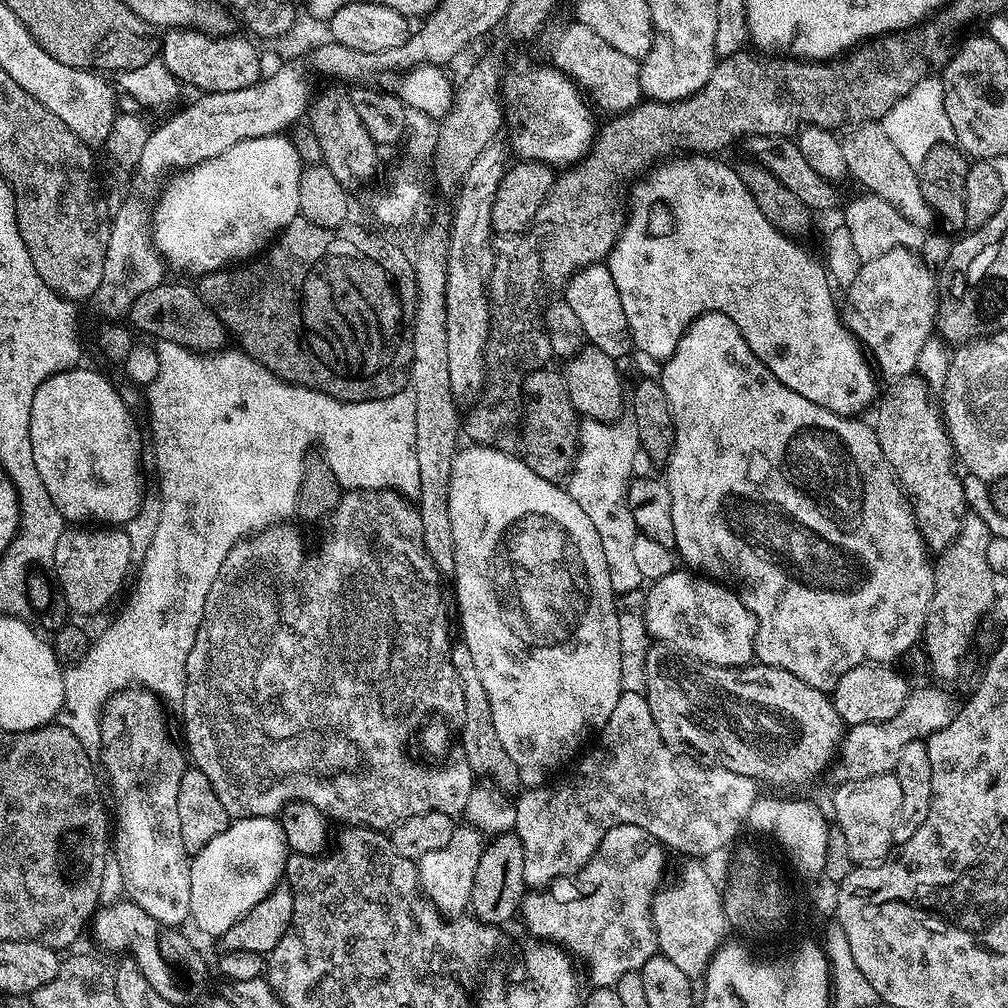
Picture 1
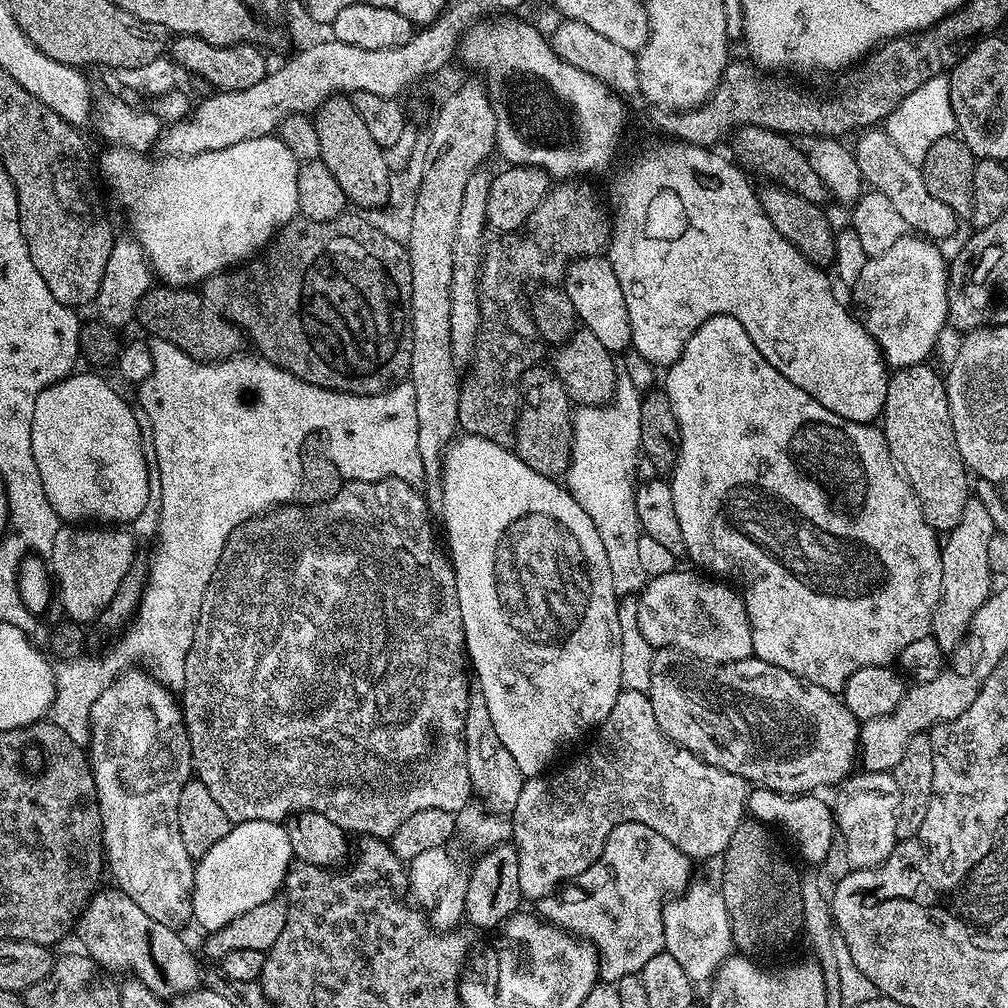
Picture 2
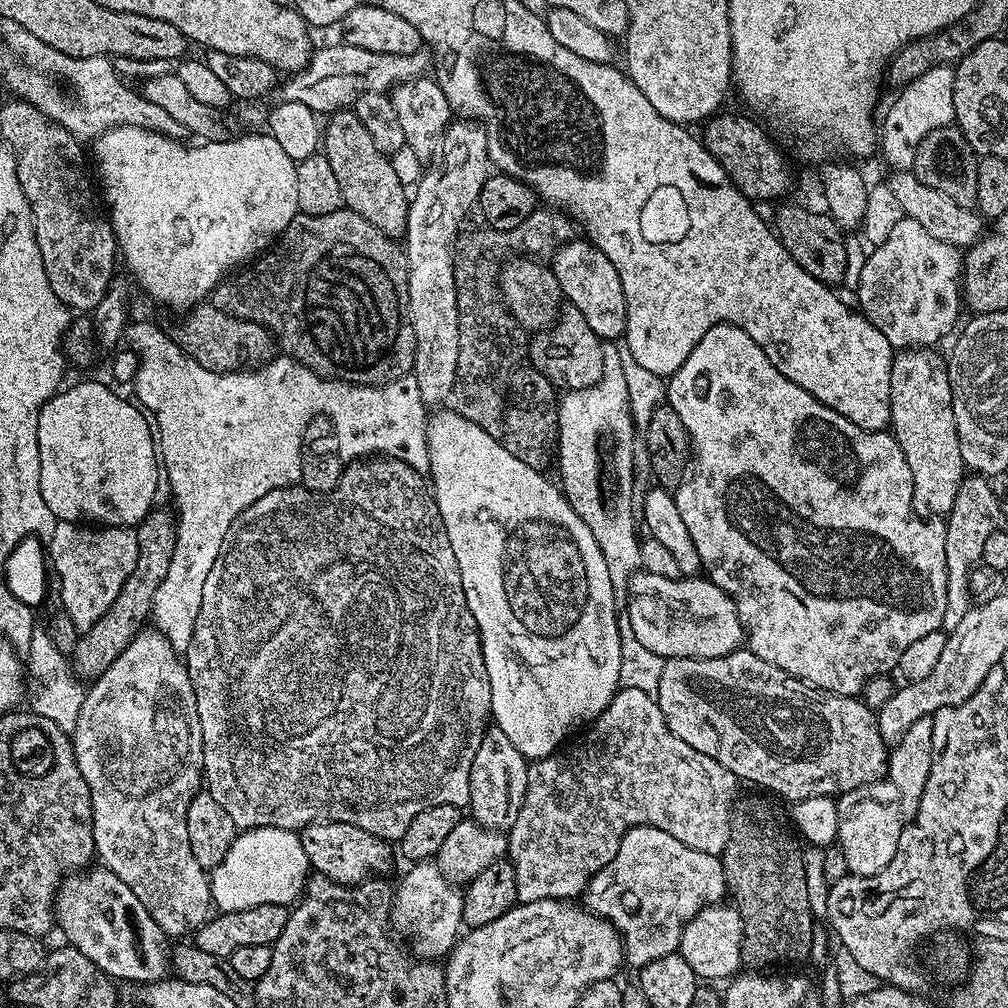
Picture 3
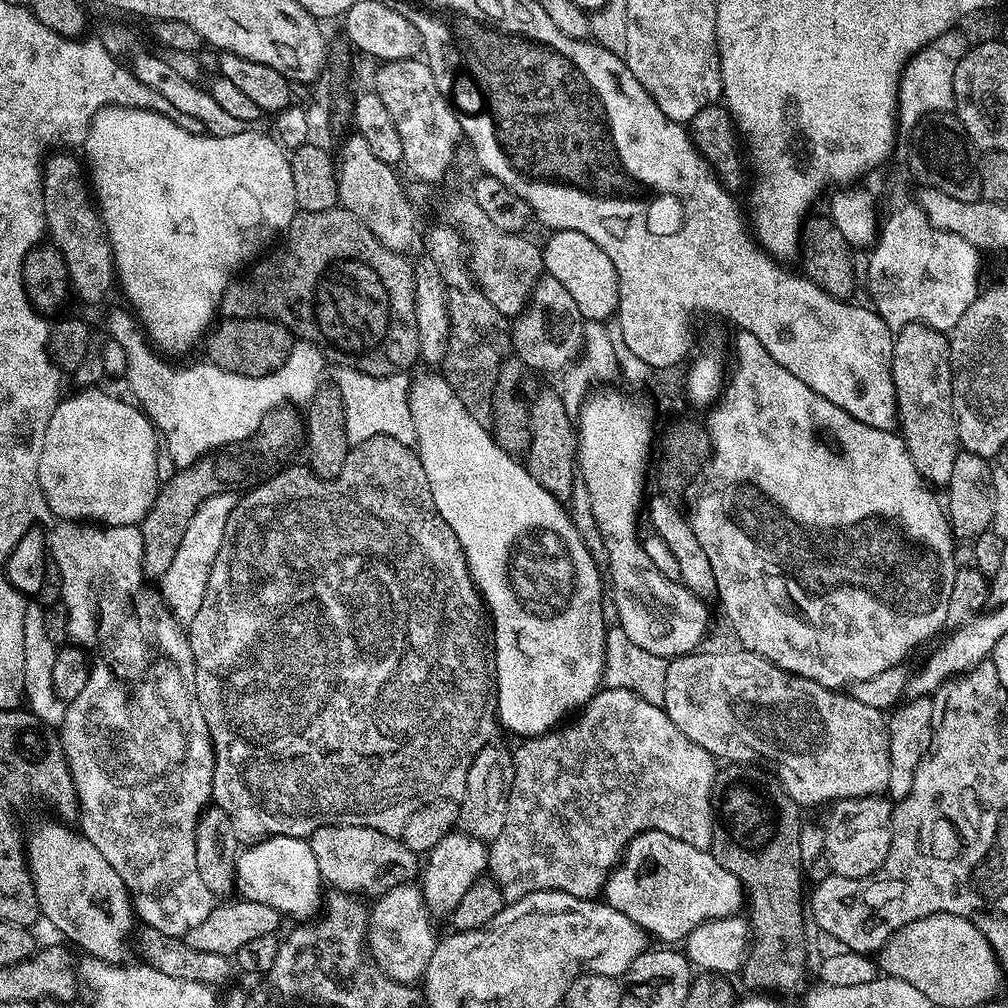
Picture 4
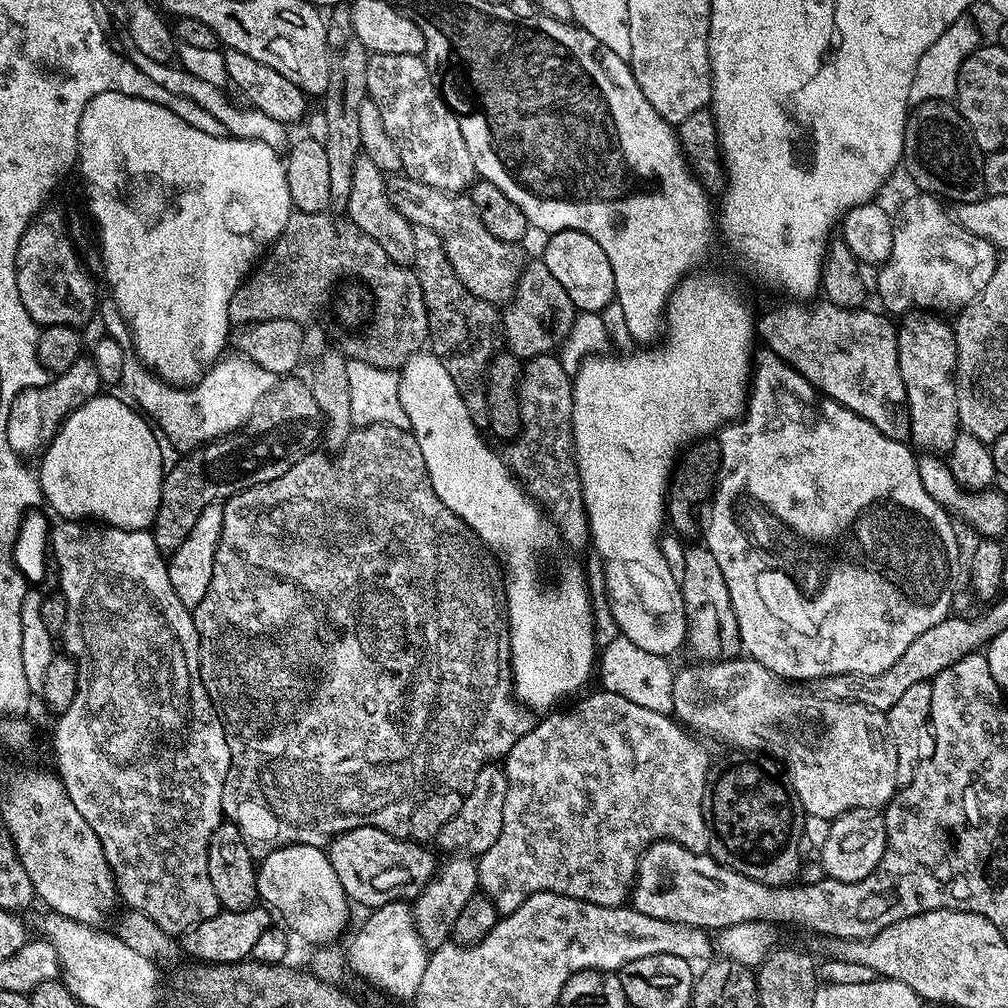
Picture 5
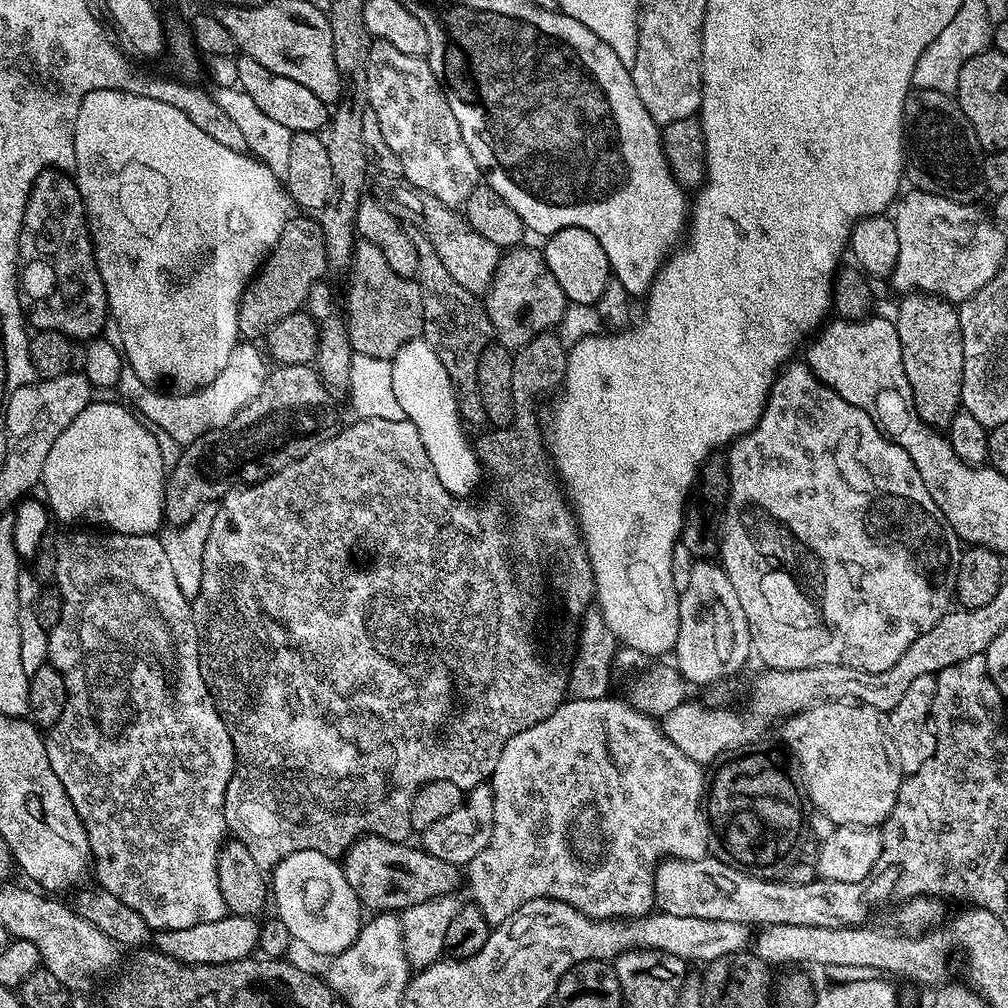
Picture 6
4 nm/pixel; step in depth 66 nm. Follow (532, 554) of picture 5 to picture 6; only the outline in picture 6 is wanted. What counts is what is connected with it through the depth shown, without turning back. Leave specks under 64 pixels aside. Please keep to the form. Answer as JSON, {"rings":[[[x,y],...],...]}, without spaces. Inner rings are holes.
{"rings":[[[417,338],[406,342],[406,346],[402,346],[402,350],[398,350],[391,361],[394,394],[402,405],[404,419],[418,426],[422,444],[426,446],[434,472],[438,474],[438,482],[442,482],[452,496],[471,497],[471,492],[480,484],[482,465],[473,441],[468,441],[464,433],[466,424],[460,419],[454,386],[441,358],[423,338]]]}

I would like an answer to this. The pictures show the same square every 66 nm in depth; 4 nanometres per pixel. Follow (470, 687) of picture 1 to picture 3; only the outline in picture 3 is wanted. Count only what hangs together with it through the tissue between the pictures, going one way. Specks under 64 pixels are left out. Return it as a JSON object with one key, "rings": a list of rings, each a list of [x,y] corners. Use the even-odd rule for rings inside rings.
{"rings":[[[495,726],[475,745],[470,766],[470,798],[468,808],[471,819],[483,828],[492,828],[495,832],[504,832],[511,828],[518,810],[522,806],[522,798],[528,785],[530,764],[524,756],[510,746],[506,734],[502,734]]]}

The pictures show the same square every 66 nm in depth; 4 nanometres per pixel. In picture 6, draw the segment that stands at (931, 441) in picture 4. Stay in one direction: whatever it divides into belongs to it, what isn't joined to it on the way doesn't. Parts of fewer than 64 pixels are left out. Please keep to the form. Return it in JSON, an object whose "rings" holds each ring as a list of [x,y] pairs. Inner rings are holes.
{"rings":[[[913,292],[905,295],[900,309],[894,315],[894,323],[898,330],[898,342],[902,342],[902,366],[906,370],[906,378],[912,387],[914,402],[918,414],[924,424],[930,424],[937,430],[947,429],[956,413],[961,411],[960,391],[962,390],[962,330],[960,329],[960,313],[953,301],[942,296],[929,296],[926,292]]]}

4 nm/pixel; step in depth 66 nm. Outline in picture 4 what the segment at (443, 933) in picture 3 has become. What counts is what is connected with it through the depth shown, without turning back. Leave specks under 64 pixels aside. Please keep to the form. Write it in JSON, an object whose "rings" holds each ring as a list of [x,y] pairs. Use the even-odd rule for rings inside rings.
{"rings":[[[415,883],[399,884],[394,890],[386,890],[381,896],[375,897],[368,915],[368,939],[367,947],[370,955],[380,969],[390,978],[394,978],[403,984],[416,984],[423,977],[426,966],[430,966],[430,958],[436,949],[438,931],[432,925],[434,919],[427,902],[424,901],[423,891]]]}

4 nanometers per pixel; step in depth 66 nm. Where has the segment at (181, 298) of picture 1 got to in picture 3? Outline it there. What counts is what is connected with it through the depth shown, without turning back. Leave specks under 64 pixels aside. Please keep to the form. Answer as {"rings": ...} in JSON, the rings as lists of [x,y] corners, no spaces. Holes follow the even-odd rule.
{"rings":[[[201,302],[181,316],[184,317],[170,328],[172,340],[190,358],[194,358],[194,362],[209,368],[211,372],[238,372],[273,359],[274,337],[263,324],[234,318],[210,302]]]}

